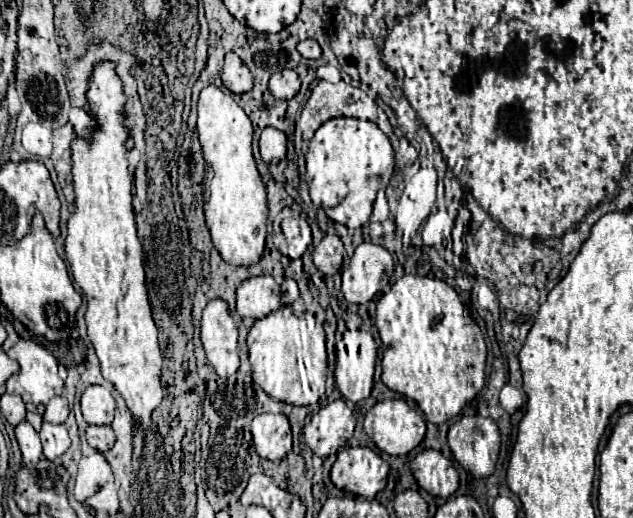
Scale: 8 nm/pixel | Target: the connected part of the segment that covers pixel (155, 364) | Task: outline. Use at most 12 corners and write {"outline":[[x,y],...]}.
{"outline":[[94,67],[66,259],[102,375],[148,429],[162,353],[132,211],[124,91]]}

